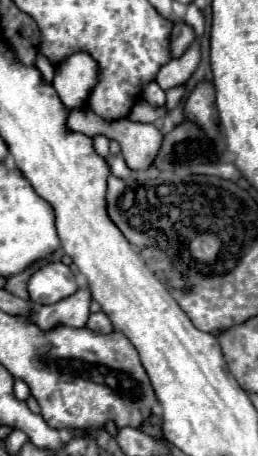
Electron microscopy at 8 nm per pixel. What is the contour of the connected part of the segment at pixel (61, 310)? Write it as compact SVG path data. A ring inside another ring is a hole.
M79 288L73 296L59 300L49 306L39 306L35 314L35 324L49 332L55 326L71 326L71 328L83 328L89 318L89 300L91 292L89 288Z

